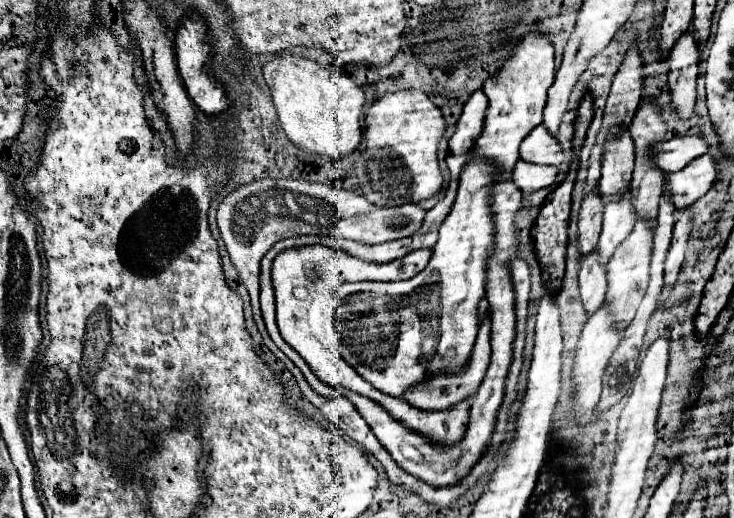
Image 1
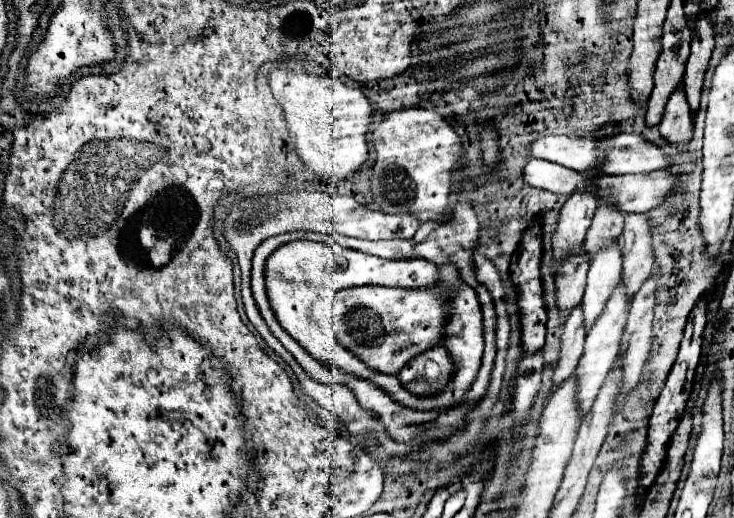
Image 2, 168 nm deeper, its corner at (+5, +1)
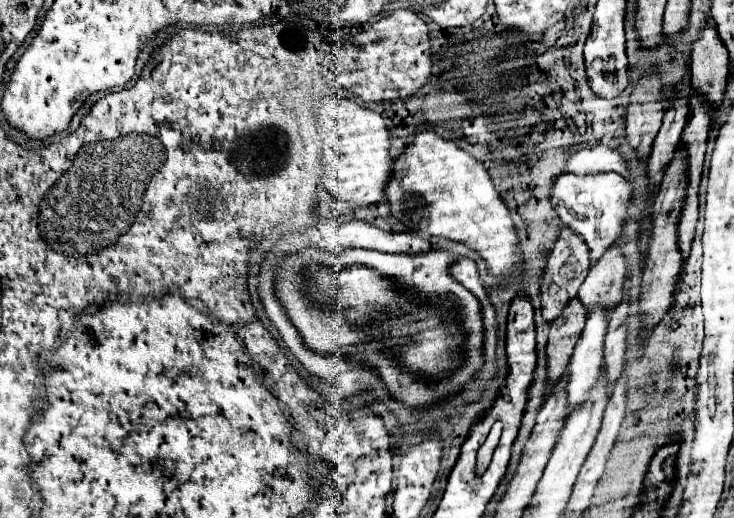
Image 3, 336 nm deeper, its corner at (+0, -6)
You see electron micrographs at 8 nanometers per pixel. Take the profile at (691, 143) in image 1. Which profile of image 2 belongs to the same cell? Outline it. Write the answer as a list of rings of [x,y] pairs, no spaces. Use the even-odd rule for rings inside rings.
[[[620,133],[610,141],[596,141],[594,135],[588,137],[568,137],[568,135],[546,135],[538,137],[530,145],[530,155],[536,159],[546,159],[574,171],[588,171],[592,167],[602,167],[608,175],[634,175],[634,173],[652,173],[656,169],[668,167],[668,157],[662,147],[646,141],[640,135]]]

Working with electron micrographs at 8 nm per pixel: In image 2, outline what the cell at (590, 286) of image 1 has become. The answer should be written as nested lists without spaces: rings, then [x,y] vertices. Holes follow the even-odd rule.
[[[578,305],[566,317],[566,325],[564,325],[564,333],[562,333],[560,361],[554,371],[554,387],[562,379],[568,379],[570,373],[576,369],[576,365],[582,357],[582,351],[584,351],[584,339],[586,339],[584,315],[582,315],[582,305]]]

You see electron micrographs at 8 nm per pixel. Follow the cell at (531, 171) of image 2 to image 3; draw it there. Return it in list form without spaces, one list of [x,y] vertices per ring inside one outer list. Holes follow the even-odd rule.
[[[597,172],[587,176],[563,174],[553,184],[551,202],[563,224],[573,228],[589,246],[589,258],[593,266],[603,256],[605,248],[609,248],[621,232],[625,212],[631,202],[631,182],[615,172]]]

